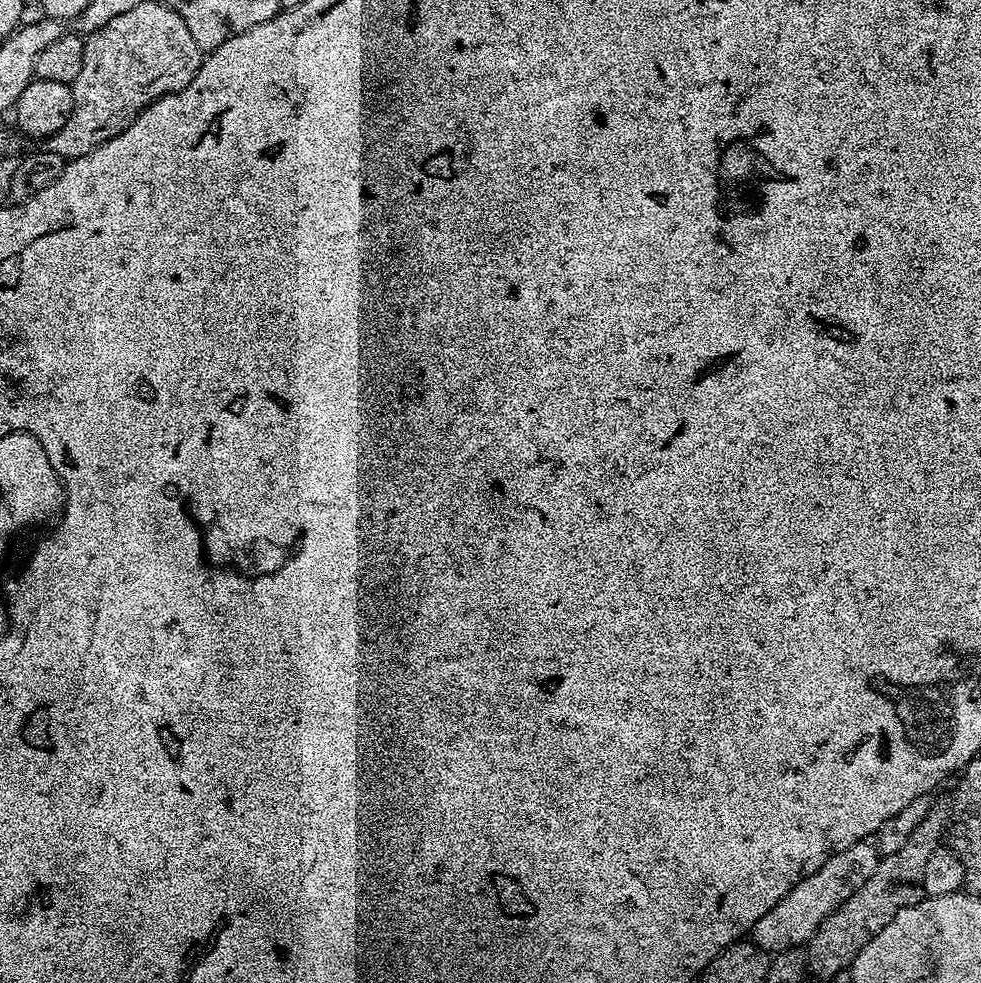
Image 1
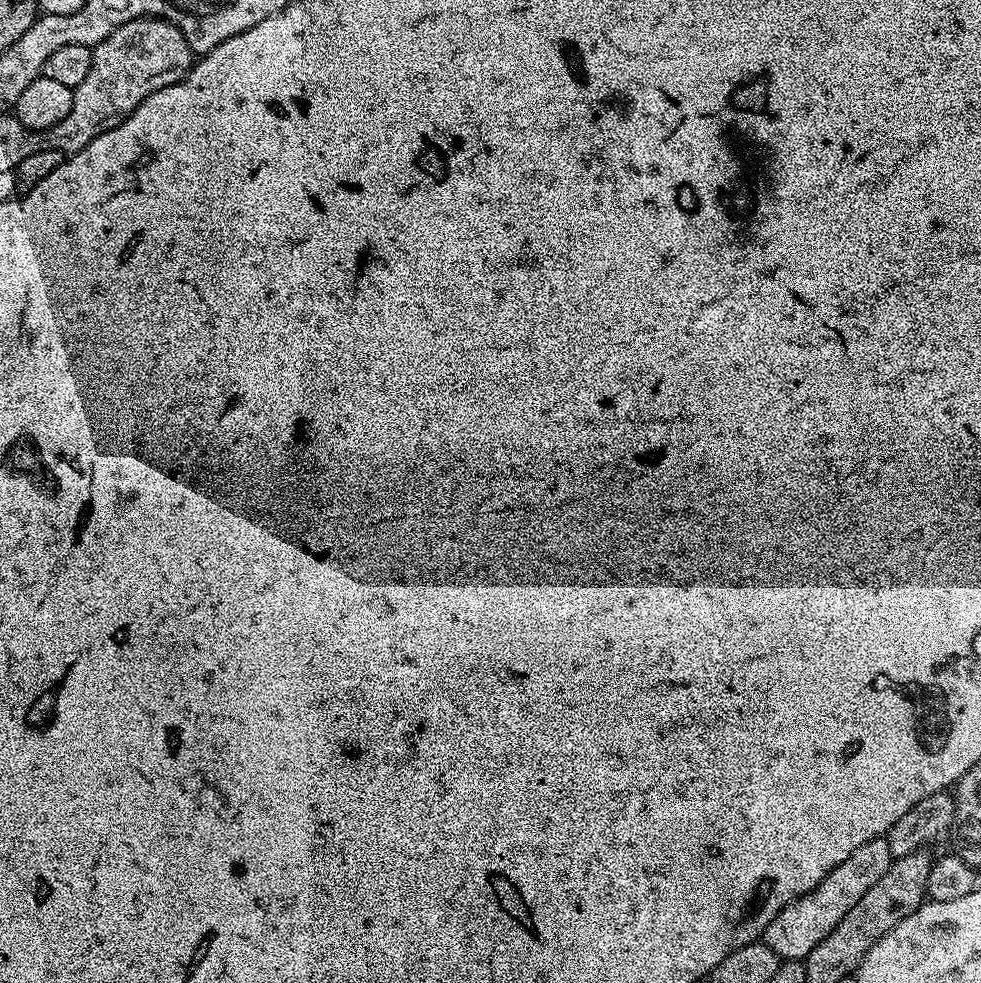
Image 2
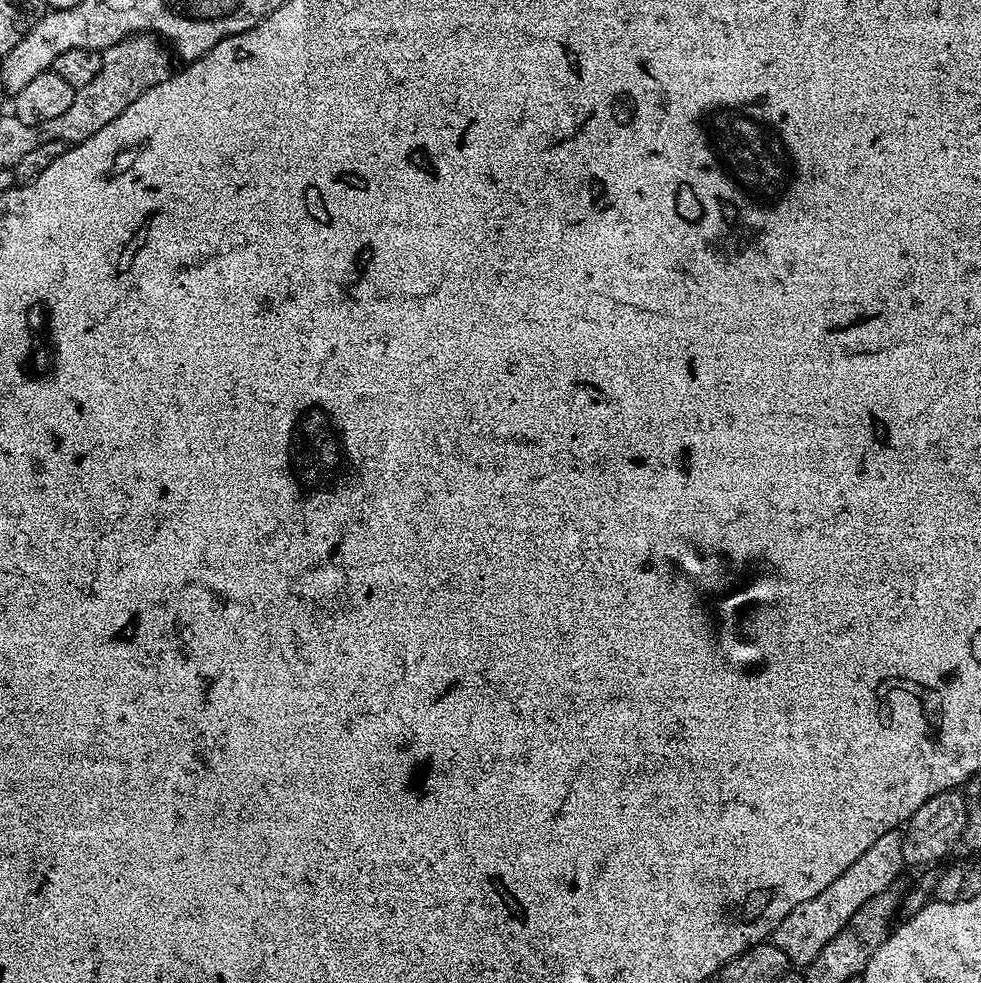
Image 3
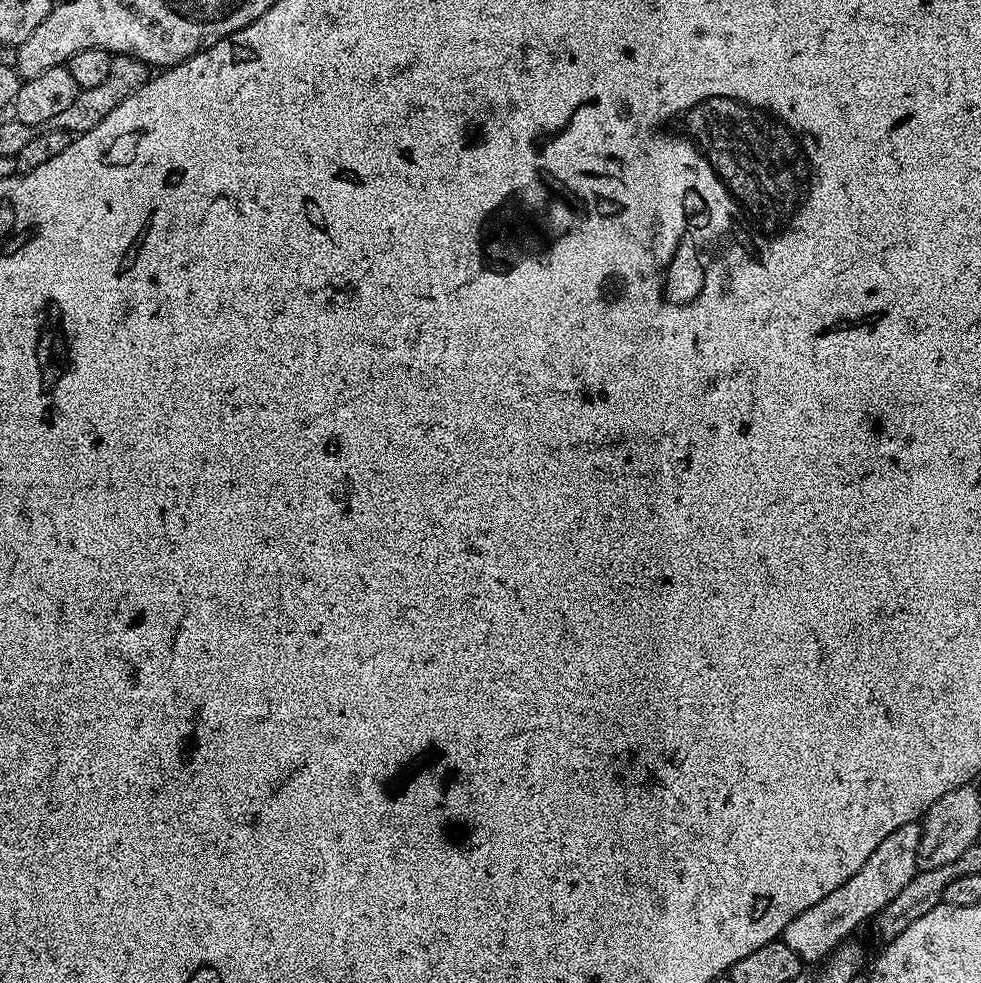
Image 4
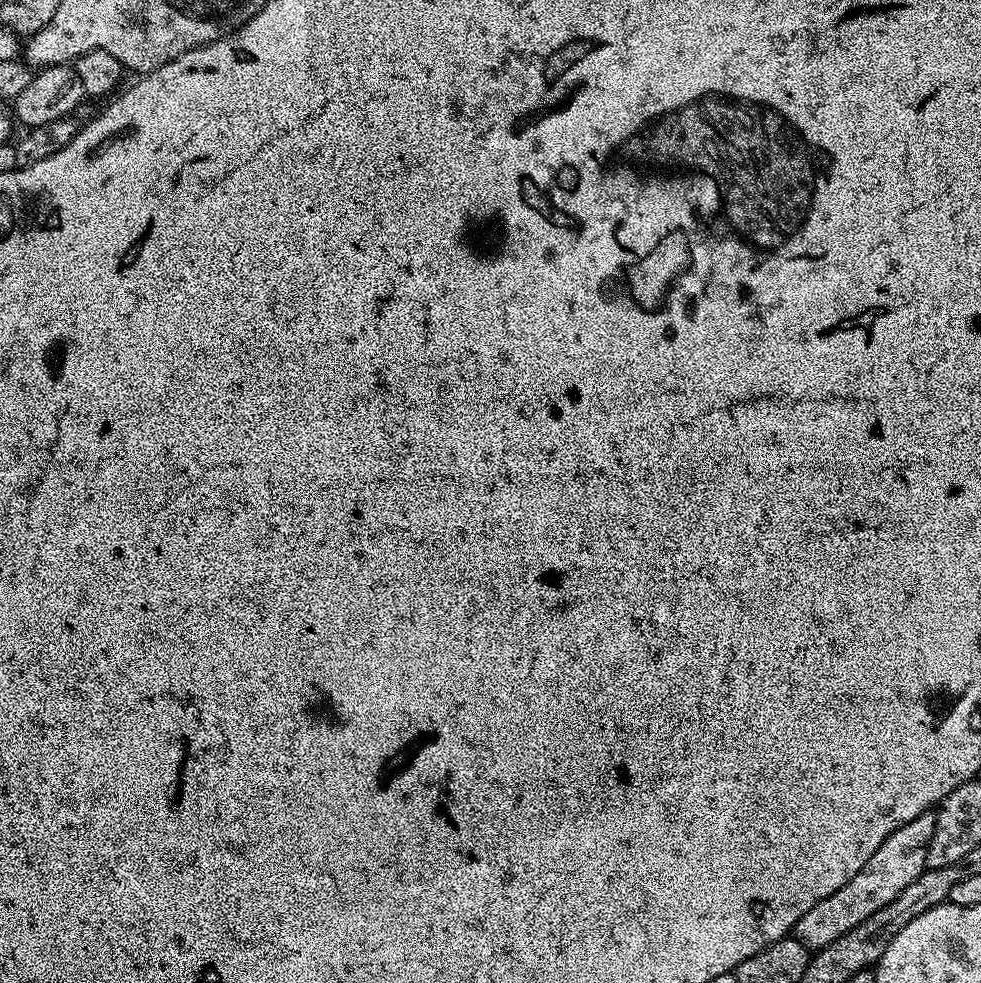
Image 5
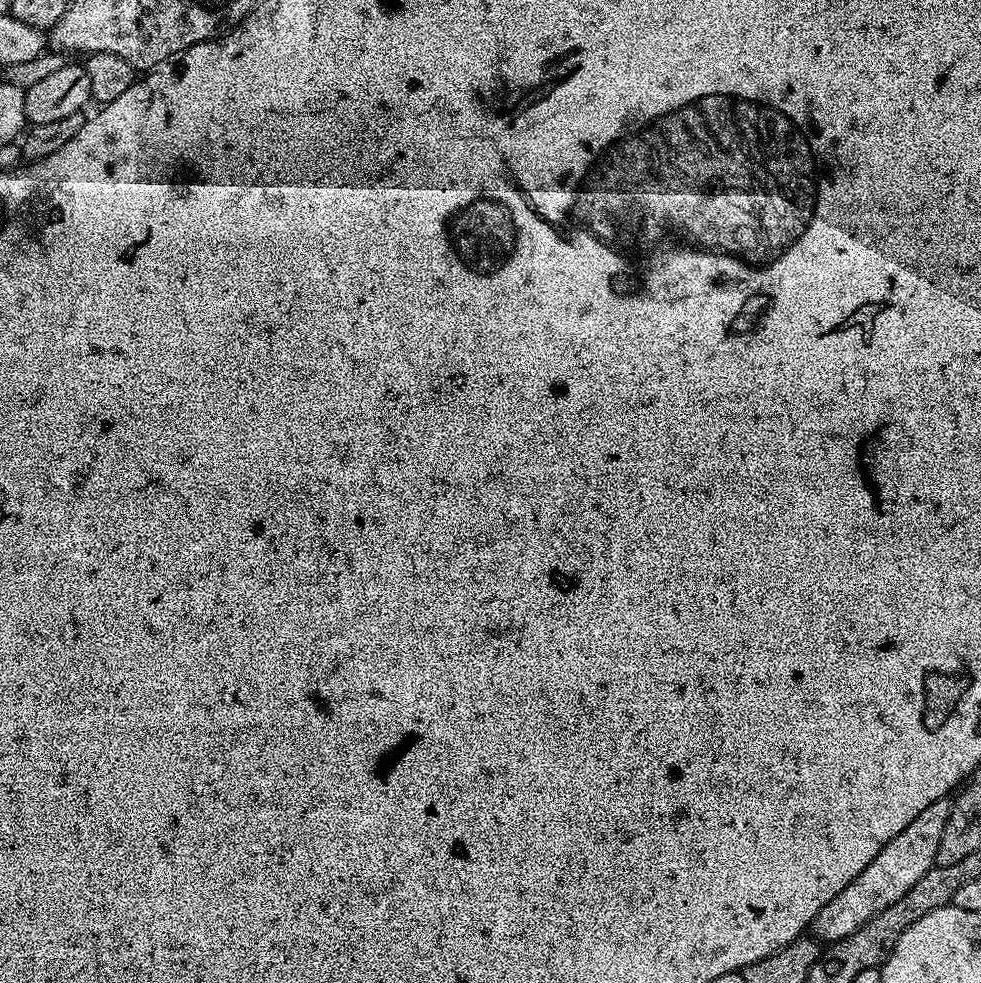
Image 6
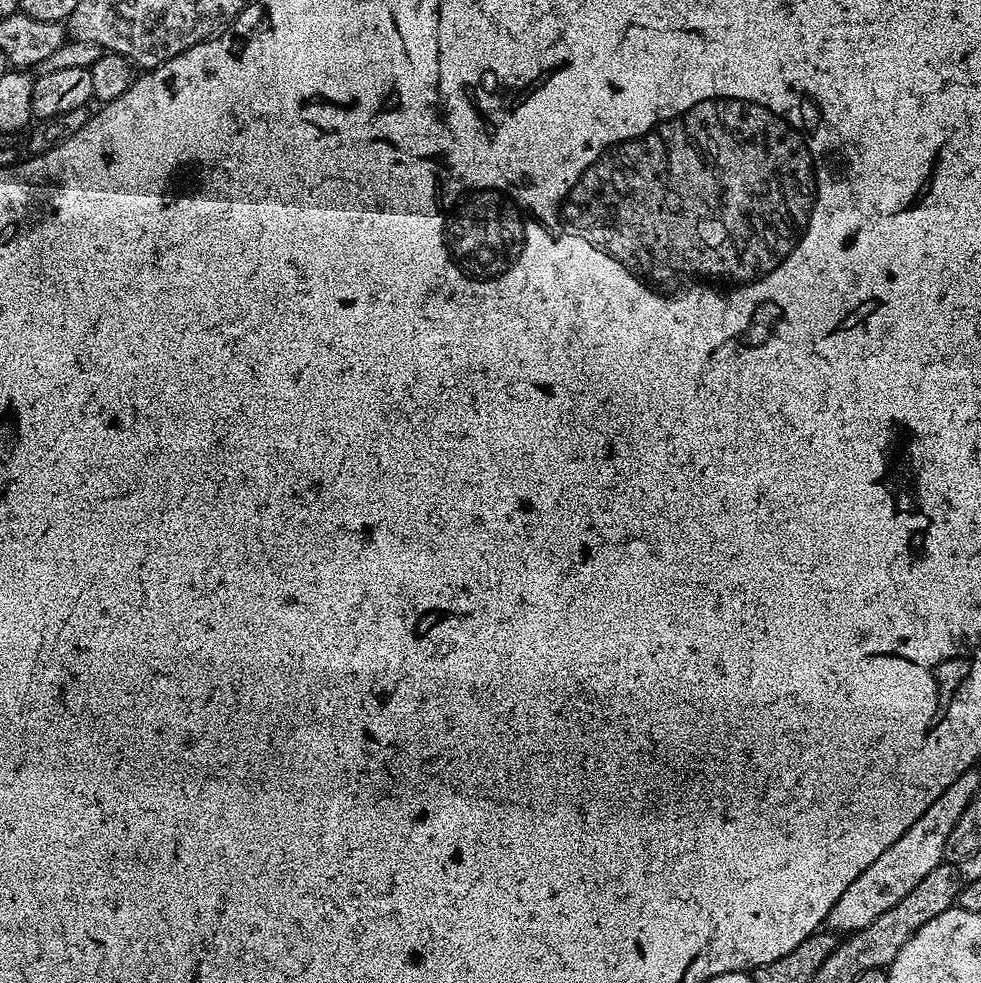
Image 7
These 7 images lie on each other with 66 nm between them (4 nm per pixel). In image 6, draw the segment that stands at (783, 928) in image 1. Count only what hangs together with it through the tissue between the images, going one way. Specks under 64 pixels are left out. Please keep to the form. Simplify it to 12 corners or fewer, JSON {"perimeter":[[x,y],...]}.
{"perimeter":[[951,799],[930,802],[812,920],[825,945],[936,864]]}

